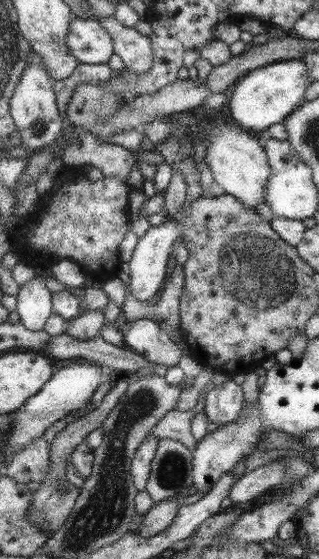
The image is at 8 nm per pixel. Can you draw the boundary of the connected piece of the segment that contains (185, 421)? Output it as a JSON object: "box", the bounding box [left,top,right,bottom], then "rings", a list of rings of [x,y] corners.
{"box":[153,409,198,452],"rings":[[[196,409],[188,411],[170,410],[153,429],[154,434],[159,440],[168,438],[182,443],[191,452],[196,451],[198,442],[190,430],[190,424],[194,416],[198,413]]]}

